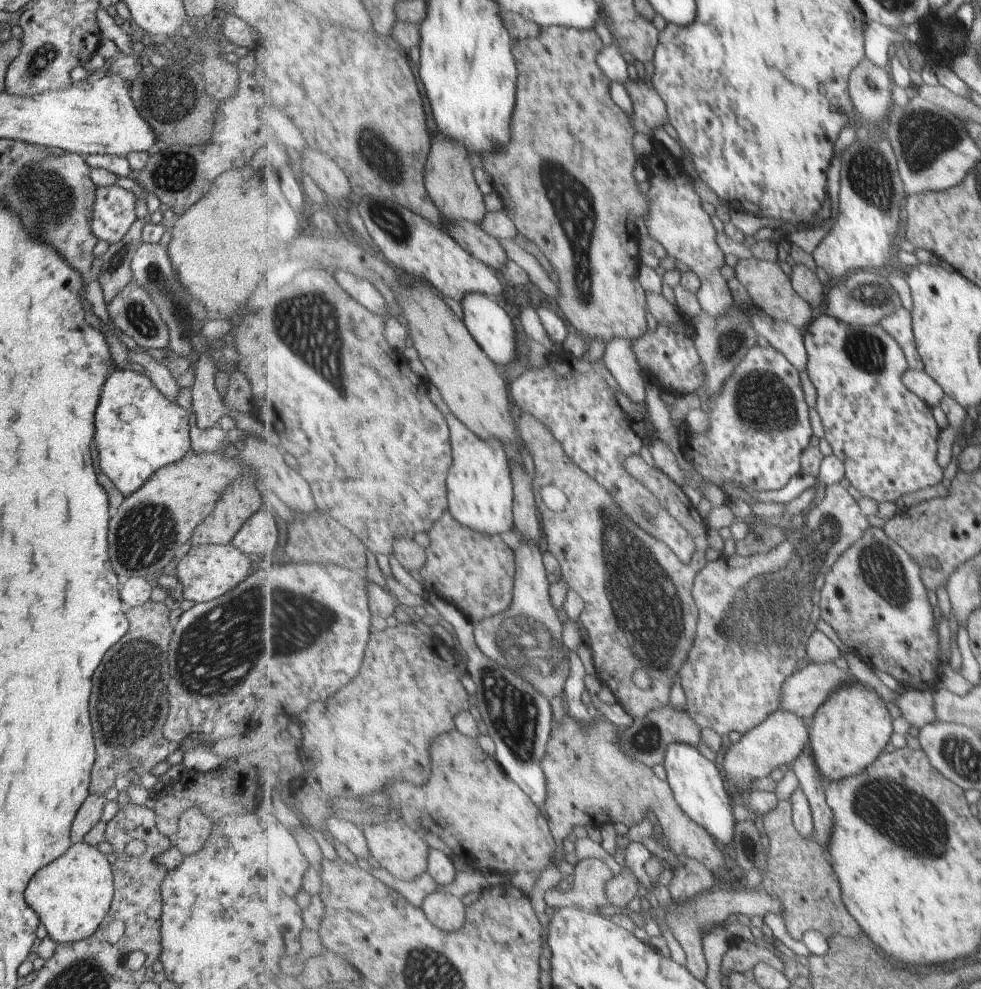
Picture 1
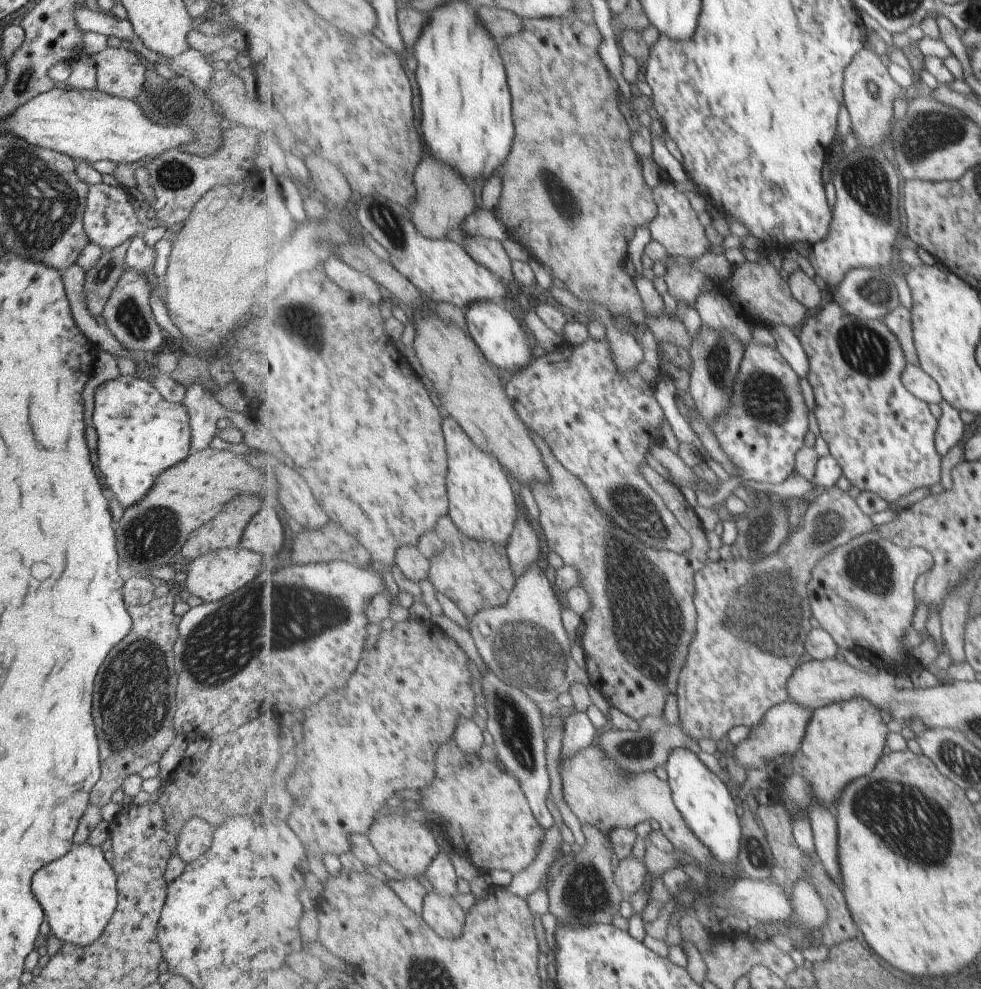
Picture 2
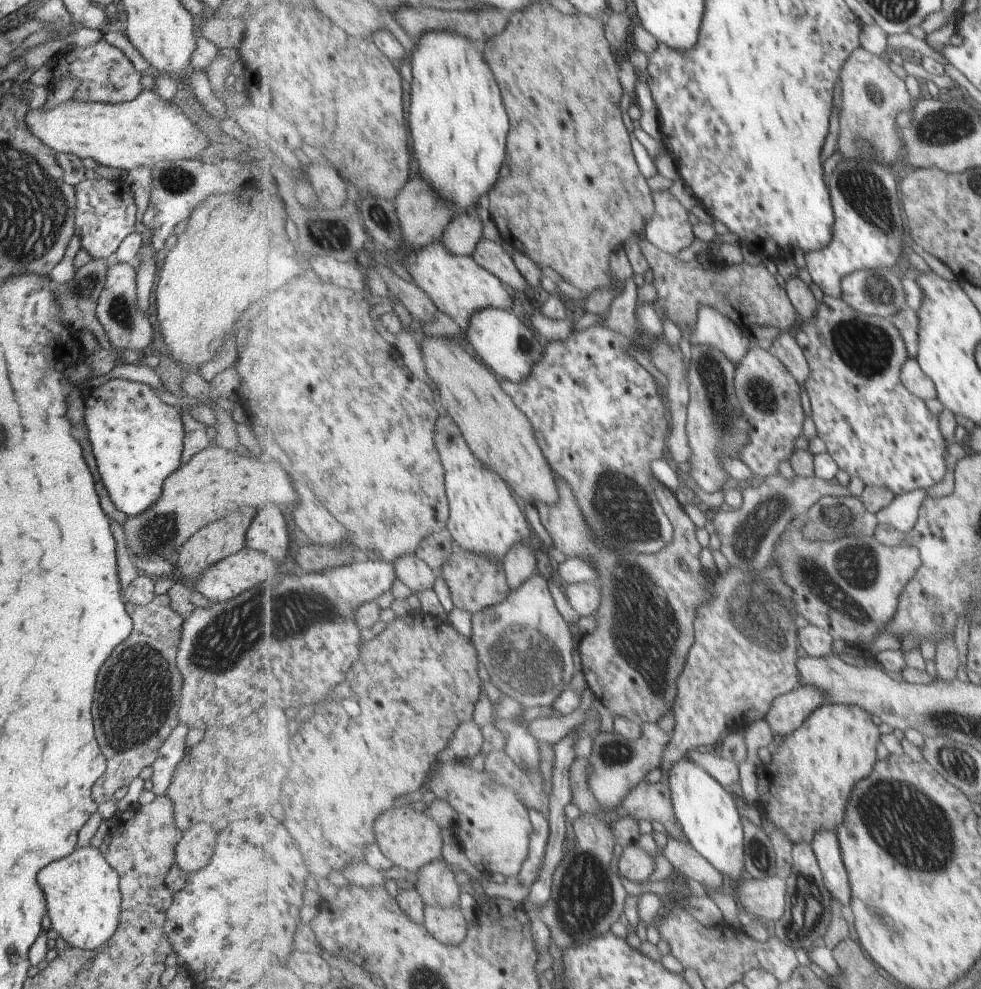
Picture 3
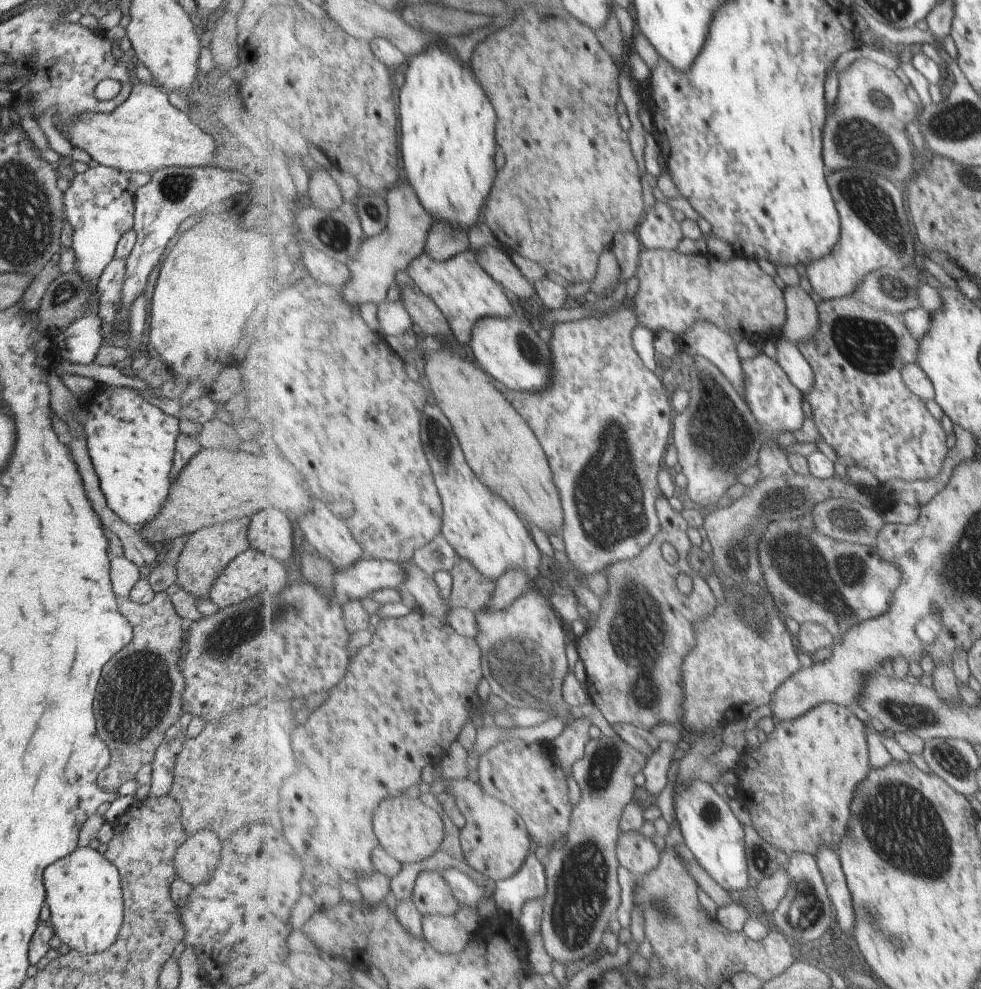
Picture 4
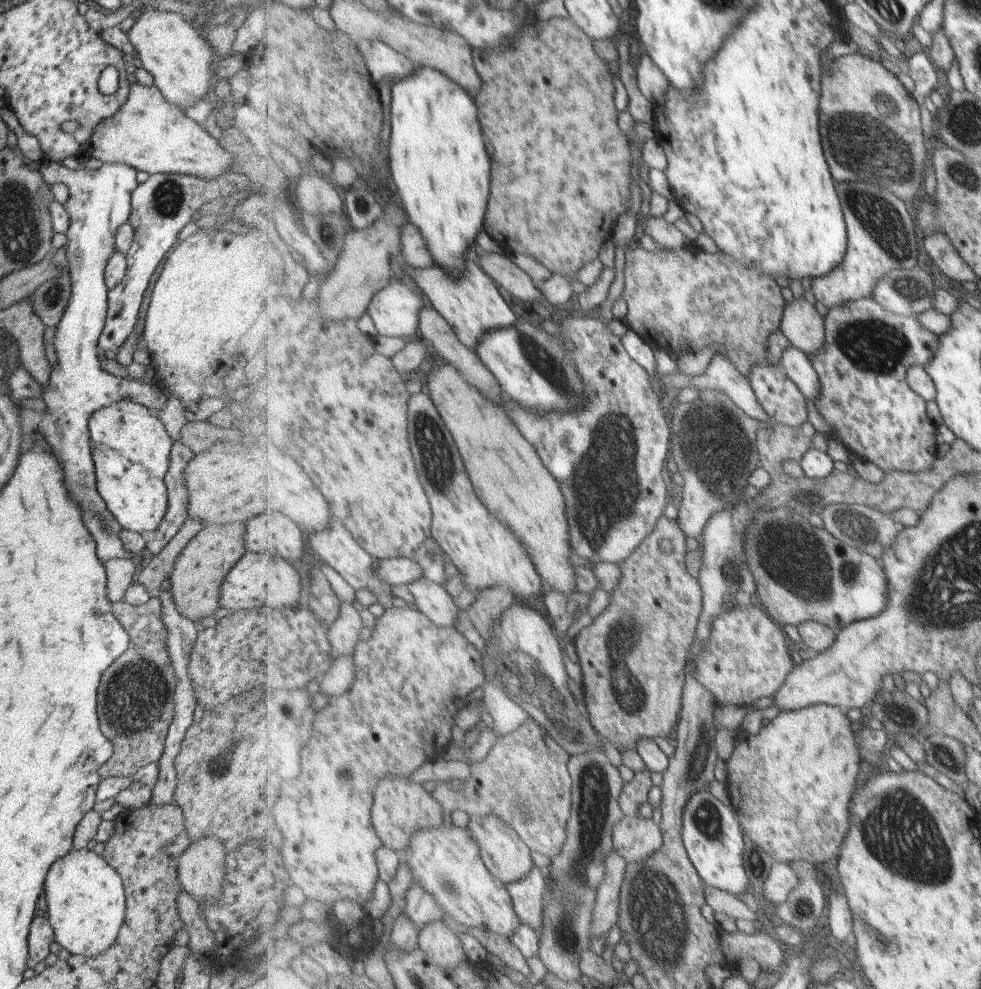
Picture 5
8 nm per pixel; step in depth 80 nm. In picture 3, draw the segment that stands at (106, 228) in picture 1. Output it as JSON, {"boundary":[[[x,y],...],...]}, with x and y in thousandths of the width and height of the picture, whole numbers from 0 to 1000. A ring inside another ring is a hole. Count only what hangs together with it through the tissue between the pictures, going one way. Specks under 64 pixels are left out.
{"boundary":[[[102,179],[102,182],[87,180],[76,189],[77,206],[75,207],[75,237],[80,239],[82,252],[85,252],[92,263],[115,260],[123,244],[138,233],[138,205],[130,192],[130,186],[125,182],[113,182]]]}

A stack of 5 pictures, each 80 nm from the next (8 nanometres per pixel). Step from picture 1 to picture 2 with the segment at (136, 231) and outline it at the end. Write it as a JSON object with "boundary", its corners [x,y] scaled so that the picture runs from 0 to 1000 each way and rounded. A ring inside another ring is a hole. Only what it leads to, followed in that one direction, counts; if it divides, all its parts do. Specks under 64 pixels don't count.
{"boundary":[[[129,242],[112,254],[105,254],[98,268],[86,276],[85,296],[96,323],[103,317],[116,287],[128,274],[126,263],[133,243]]]}

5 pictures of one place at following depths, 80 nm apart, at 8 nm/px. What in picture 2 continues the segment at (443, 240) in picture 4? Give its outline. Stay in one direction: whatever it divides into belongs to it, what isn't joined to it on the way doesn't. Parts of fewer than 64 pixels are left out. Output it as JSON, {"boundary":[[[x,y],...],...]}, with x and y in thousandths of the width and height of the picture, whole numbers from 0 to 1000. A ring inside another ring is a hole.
{"boundary":[[[490,211],[476,219],[469,232],[472,239],[476,241],[478,238],[485,237],[511,245],[520,241],[518,229],[514,225],[514,222],[510,222],[505,213],[497,211]]]}

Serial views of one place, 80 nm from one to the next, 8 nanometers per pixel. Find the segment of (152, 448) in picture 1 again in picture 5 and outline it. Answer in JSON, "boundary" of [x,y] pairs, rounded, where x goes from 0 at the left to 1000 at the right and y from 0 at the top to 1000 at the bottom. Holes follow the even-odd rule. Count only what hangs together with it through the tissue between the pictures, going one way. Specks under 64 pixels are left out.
{"boundary":[[[121,403],[91,421],[91,441],[99,499],[109,516],[123,535],[139,539],[159,536],[169,519],[167,481],[175,447],[158,417],[135,404]]]}

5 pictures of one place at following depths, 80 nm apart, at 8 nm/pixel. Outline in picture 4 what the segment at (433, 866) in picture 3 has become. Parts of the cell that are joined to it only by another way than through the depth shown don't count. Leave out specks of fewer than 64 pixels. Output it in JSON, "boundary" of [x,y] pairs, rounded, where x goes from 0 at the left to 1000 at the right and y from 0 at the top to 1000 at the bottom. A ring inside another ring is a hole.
{"boundary":[[[430,880],[425,886],[419,908],[423,911],[431,928],[442,924],[460,926],[470,920],[469,912],[465,909],[463,902],[459,901],[448,881]]]}

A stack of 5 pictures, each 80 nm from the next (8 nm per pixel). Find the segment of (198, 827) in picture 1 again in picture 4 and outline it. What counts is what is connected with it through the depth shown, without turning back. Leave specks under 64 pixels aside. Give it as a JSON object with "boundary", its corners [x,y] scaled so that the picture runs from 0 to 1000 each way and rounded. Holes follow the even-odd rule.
{"boundary":[[[207,836],[179,857],[176,874],[179,887],[195,896],[212,889],[223,868],[224,851],[219,840]]]}

